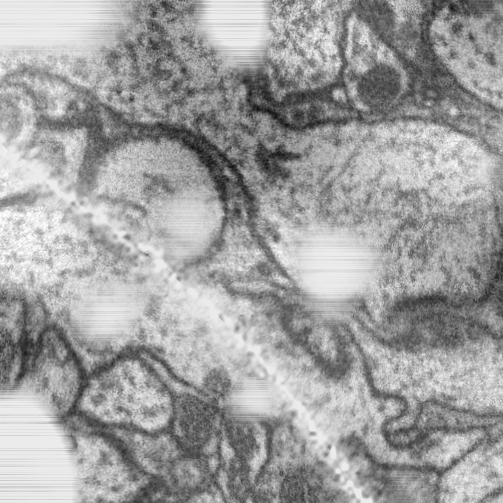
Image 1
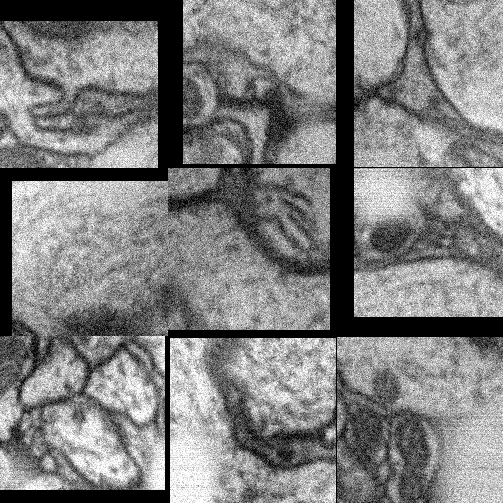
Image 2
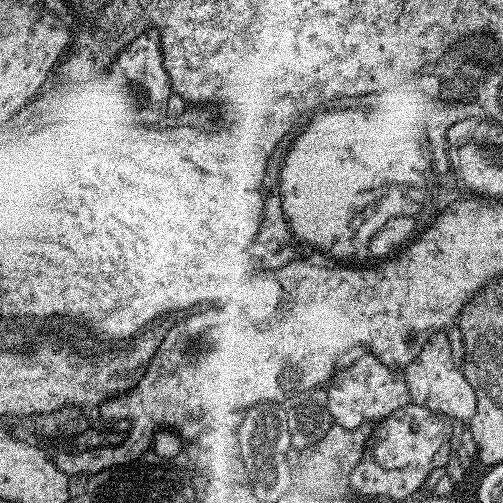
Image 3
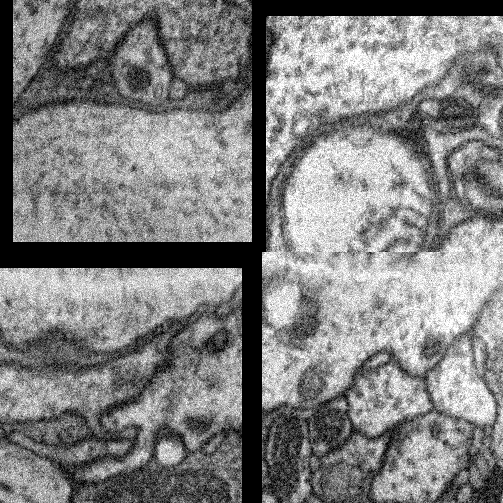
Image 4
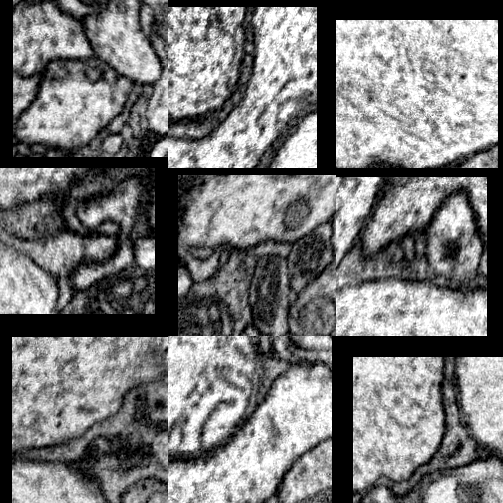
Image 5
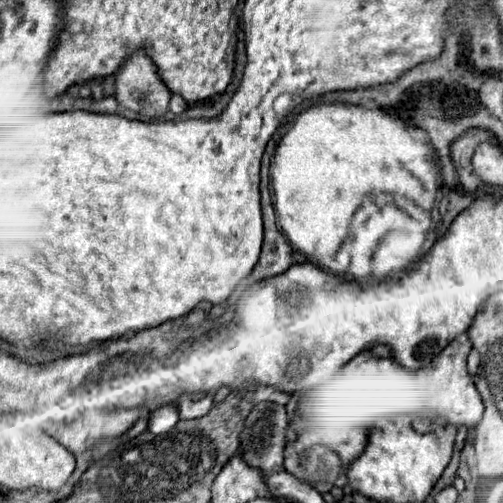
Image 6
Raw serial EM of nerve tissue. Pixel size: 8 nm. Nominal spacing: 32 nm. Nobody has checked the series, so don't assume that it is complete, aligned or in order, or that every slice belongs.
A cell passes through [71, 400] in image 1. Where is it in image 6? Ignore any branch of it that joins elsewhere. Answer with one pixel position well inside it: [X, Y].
[444, 384]

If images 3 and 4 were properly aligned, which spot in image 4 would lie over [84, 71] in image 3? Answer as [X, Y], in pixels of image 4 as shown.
[86, 52]

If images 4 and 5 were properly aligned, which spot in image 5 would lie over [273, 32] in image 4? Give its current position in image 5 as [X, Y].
[262, 27]

